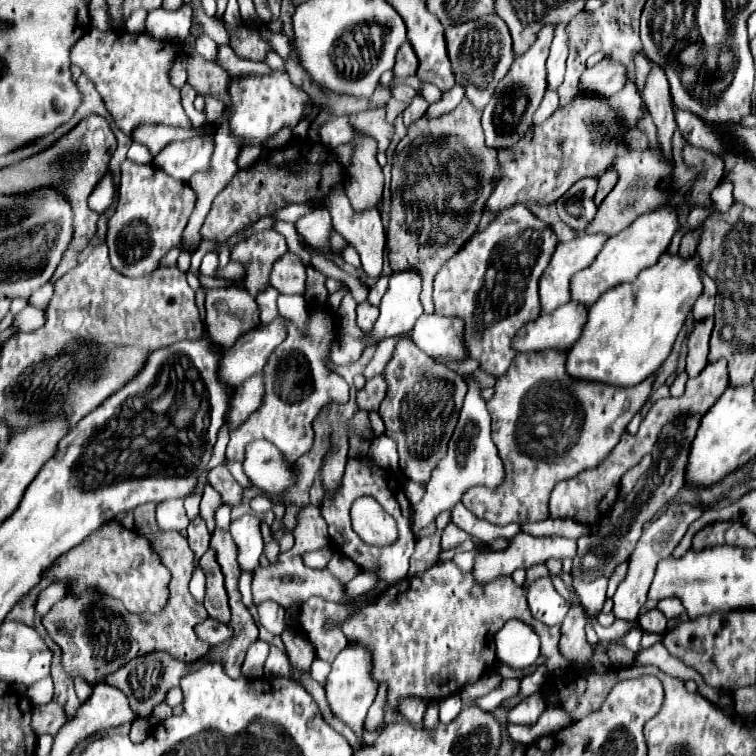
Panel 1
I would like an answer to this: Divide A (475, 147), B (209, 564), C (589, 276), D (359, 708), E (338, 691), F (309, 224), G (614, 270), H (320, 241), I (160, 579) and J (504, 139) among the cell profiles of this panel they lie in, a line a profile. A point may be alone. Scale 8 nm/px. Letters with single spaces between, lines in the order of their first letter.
A
B
C G
D E
F H
I
J

